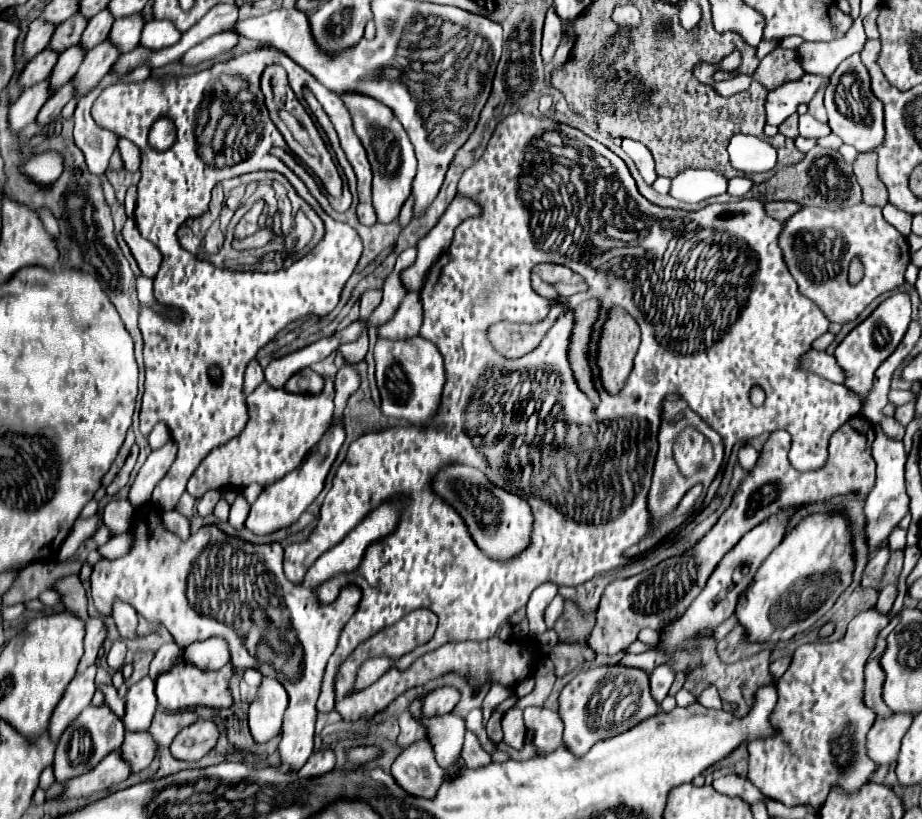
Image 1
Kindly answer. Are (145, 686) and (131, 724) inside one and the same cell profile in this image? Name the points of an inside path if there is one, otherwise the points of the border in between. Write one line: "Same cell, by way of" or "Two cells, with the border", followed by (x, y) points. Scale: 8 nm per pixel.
Same cell, by way of (137, 717)

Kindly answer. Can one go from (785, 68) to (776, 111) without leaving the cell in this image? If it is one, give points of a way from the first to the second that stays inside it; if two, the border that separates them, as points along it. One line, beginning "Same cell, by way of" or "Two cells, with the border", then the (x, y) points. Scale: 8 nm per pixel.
Two cells, with the border (769, 90), (777, 89), (777, 87), (780, 87), (783, 83), (789, 81), (797, 81), (797, 79), (803, 77), (803, 75), (806, 72)

